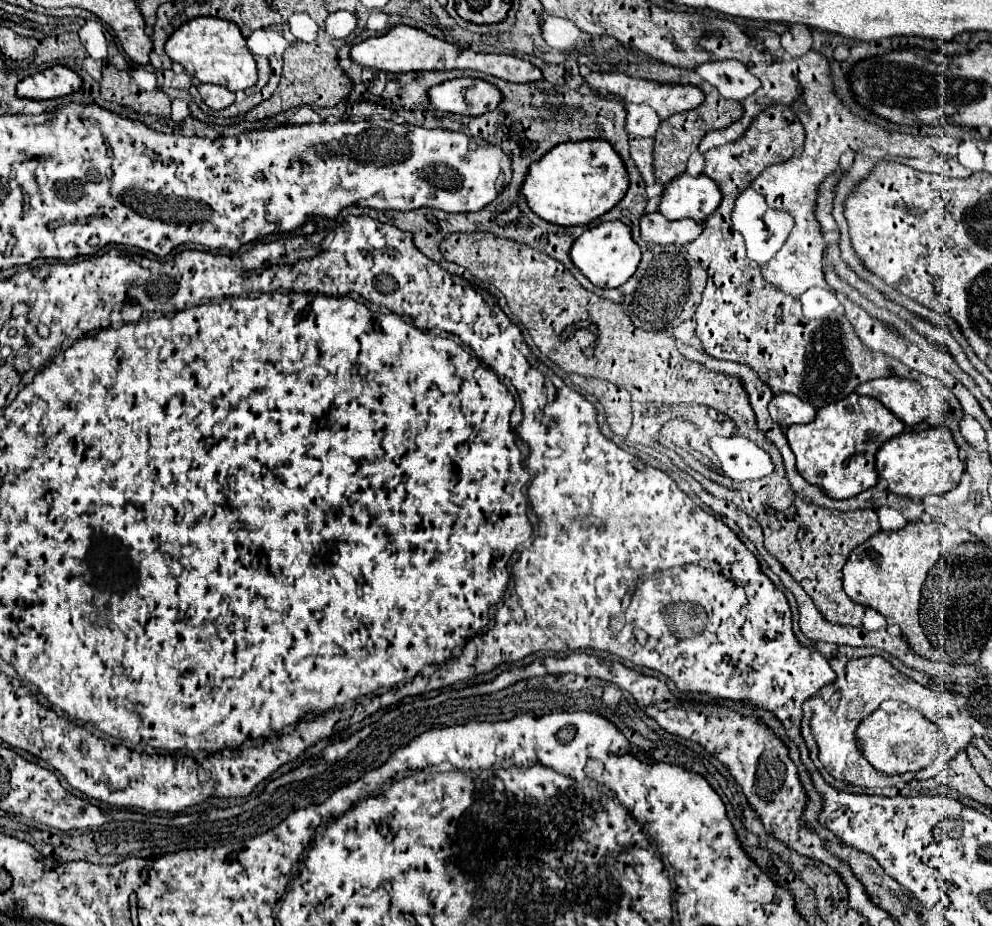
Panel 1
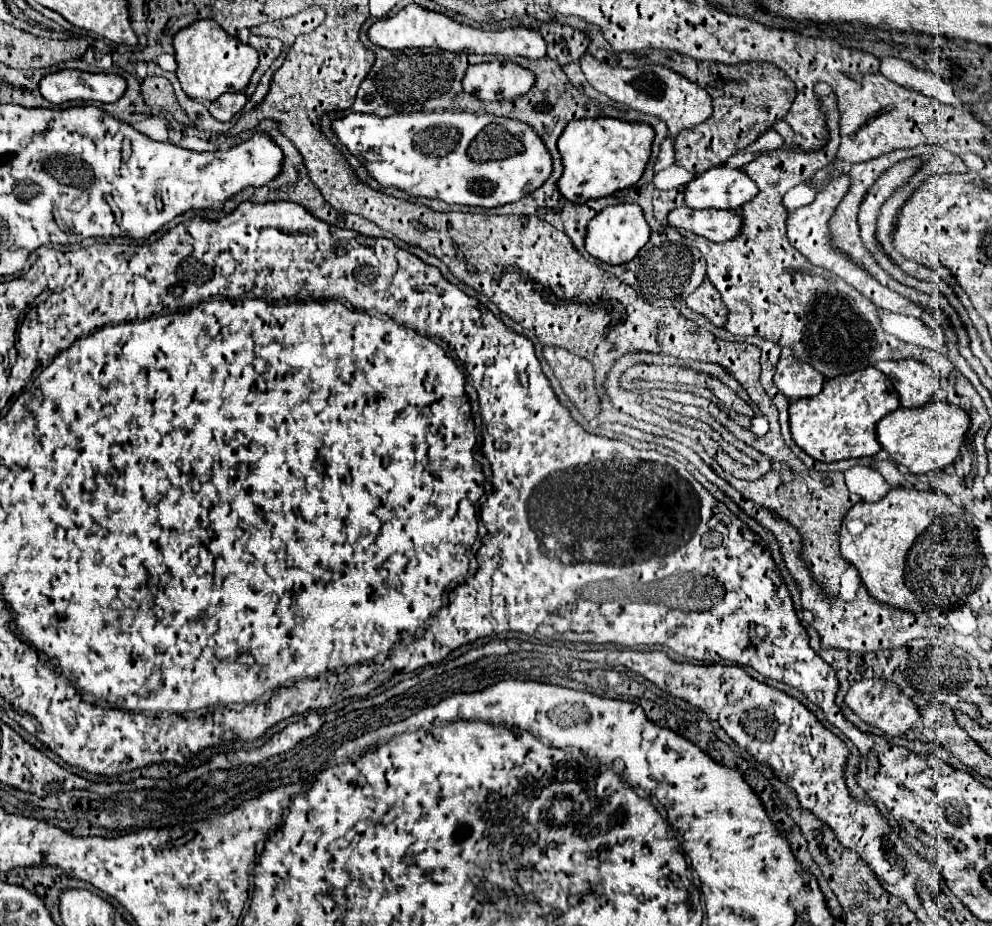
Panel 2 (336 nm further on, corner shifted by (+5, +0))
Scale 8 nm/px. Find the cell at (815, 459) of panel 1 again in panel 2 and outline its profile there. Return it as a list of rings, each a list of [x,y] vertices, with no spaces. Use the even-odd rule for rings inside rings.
[[[866,366],[858,372],[836,376],[834,380],[826,380],[824,388],[818,396],[810,396],[806,400],[796,400],[790,404],[790,430],[796,440],[796,444],[814,460],[822,462],[834,462],[834,460],[848,460],[848,458],[862,458],[862,456],[874,456],[880,450],[880,444],[876,440],[876,424],[880,418],[884,418],[888,412],[894,412],[900,406],[898,392],[894,392],[890,380],[878,372],[874,366]]]

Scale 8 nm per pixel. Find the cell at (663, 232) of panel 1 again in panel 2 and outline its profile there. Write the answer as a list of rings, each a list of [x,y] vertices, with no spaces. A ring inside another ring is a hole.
[[[682,206],[670,212],[668,220],[672,226],[690,230],[712,242],[728,242],[742,230],[742,216],[734,210],[692,210]]]

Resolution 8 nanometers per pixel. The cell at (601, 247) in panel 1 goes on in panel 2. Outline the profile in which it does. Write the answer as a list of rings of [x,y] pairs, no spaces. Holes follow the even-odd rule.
[[[612,204],[598,212],[590,224],[586,234],[586,250],[606,264],[624,264],[630,262],[638,250],[648,242],[650,226],[644,220],[644,212],[638,204]]]

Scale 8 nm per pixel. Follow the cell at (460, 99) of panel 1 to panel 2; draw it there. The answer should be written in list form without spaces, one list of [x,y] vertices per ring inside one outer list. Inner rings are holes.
[[[492,60],[492,62],[482,62],[476,66],[470,66],[466,76],[464,76],[464,92],[474,94],[478,100],[490,102],[490,100],[504,100],[504,98],[516,98],[526,94],[534,86],[534,72],[518,66],[512,60]]]

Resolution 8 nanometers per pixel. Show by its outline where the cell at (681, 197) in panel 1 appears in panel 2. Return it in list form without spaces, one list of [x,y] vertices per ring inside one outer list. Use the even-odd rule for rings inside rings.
[[[718,166],[698,174],[686,186],[686,206],[694,210],[724,208],[738,210],[758,194],[754,180],[738,168]]]

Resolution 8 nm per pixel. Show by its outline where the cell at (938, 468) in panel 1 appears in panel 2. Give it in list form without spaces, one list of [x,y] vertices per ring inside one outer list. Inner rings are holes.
[[[930,400],[918,408],[898,408],[886,414],[876,424],[876,436],[880,446],[896,464],[906,464],[912,474],[926,474],[932,470],[942,470],[958,458],[968,426],[970,416],[964,408]]]

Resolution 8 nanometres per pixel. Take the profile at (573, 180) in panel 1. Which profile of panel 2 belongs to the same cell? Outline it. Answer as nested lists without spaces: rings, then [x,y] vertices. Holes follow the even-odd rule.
[[[584,118],[570,122],[558,140],[564,164],[564,174],[558,180],[562,196],[580,204],[634,186],[642,178],[652,154],[652,140],[654,128],[646,122],[624,122],[618,118]]]

